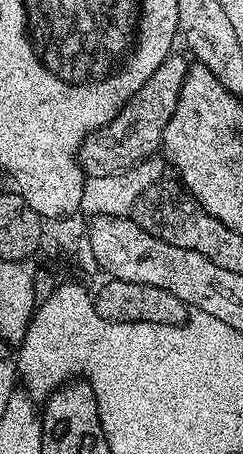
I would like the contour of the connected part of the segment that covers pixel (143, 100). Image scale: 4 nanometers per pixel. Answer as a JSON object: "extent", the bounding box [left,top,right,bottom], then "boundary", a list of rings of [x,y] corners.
{"extent":[80,53,187,177],"boundary":[[[171,53],[164,65],[160,65],[160,69],[148,77],[146,84],[119,111],[117,119],[110,124],[108,130],[83,143],[80,152],[83,168],[96,177],[120,175],[134,168],[143,159],[153,156],[162,146],[162,134],[176,109],[178,91],[187,75],[185,61],[177,59],[177,54]]]}

